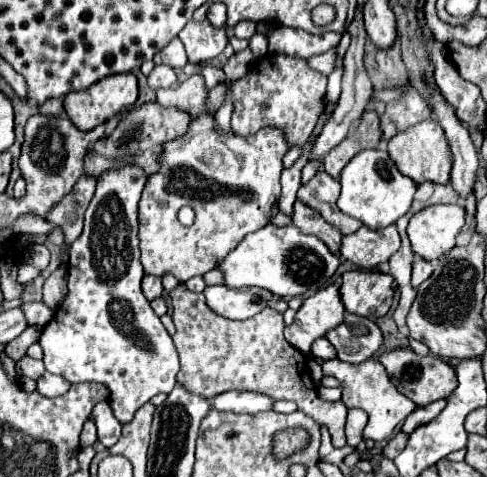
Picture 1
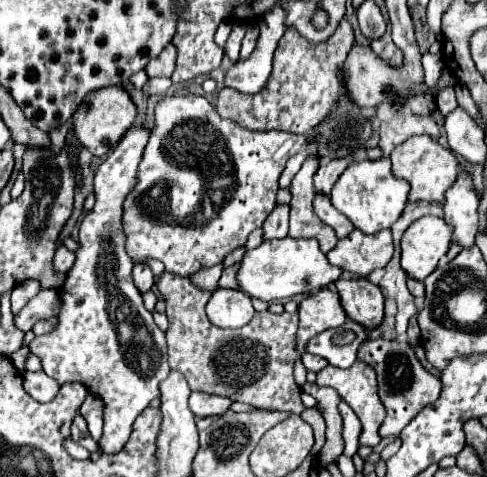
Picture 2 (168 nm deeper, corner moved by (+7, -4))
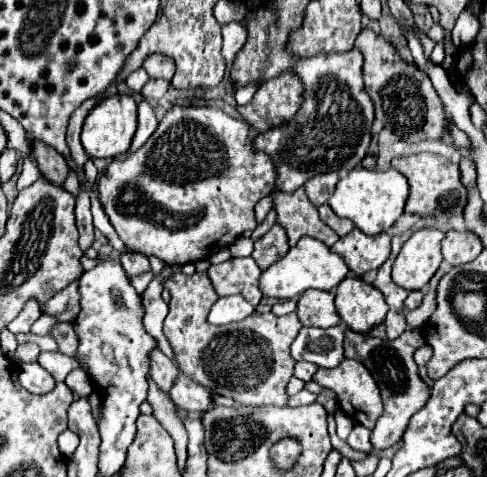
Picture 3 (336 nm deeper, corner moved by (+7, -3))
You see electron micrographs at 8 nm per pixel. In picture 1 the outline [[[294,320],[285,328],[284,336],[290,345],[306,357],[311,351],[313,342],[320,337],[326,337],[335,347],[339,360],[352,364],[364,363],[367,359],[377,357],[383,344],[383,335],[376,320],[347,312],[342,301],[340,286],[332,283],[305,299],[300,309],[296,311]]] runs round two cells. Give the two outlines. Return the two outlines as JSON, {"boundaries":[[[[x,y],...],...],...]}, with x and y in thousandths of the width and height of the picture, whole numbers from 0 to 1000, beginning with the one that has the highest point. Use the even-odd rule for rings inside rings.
{"boundaries":[[[[676,593],[622,631],[608,652],[606,673],[583,692],[585,711],[630,748],[643,717],[700,681],[710,654],[698,600]]],[[[717,654],[704,677],[671,694],[667,706],[688,727],[692,751],[723,763],[774,748],[786,721],[786,702],[770,669]]]]}

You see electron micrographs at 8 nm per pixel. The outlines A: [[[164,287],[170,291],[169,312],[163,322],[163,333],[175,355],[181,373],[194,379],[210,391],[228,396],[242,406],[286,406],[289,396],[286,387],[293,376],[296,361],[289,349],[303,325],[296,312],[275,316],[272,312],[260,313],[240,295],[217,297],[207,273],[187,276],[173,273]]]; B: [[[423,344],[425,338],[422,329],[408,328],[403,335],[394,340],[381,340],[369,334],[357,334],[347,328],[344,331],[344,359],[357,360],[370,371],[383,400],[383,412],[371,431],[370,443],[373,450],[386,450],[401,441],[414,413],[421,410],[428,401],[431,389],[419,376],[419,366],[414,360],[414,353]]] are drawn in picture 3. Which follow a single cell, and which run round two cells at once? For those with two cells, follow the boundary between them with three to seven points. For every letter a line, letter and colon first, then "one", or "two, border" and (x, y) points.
A: two, border (217, 297), (209, 309), (206, 319), (212, 324), (222, 325), (231, 323), (255, 311)
B: one

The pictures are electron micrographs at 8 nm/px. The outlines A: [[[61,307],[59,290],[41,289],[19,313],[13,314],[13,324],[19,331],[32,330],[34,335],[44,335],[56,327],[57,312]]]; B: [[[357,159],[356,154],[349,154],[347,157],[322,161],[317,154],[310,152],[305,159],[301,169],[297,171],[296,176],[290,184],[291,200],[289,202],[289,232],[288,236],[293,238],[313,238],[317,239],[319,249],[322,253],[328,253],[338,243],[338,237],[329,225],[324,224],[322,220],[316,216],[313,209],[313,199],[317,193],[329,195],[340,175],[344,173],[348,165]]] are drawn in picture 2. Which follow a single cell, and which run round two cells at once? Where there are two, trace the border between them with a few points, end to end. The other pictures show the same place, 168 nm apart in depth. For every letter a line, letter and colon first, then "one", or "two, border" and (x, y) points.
A: two, border (55, 317), (40, 318), (31, 329)
B: two, border (322, 161), (313, 175), (315, 192)

